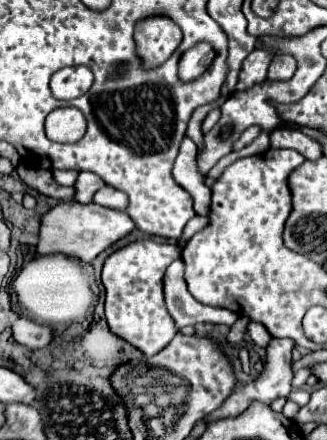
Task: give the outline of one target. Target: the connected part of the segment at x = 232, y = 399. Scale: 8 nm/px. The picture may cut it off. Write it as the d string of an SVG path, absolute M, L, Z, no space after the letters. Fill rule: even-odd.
M271 339L271 343L267 345L267 359L265 359L267 369L253 383L247 383L243 389L239 389L233 395L229 395L225 399L225 403L207 417L207 421L215 421L215 419L223 419L223 417L235 417L237 413L247 409L253 399L259 399L259 401L269 405L273 399L277 399L281 395L287 397L291 393L291 379L293 379L293 369L291 369L291 365L293 365L291 351L293 349L295 349L295 341L293 339Z

